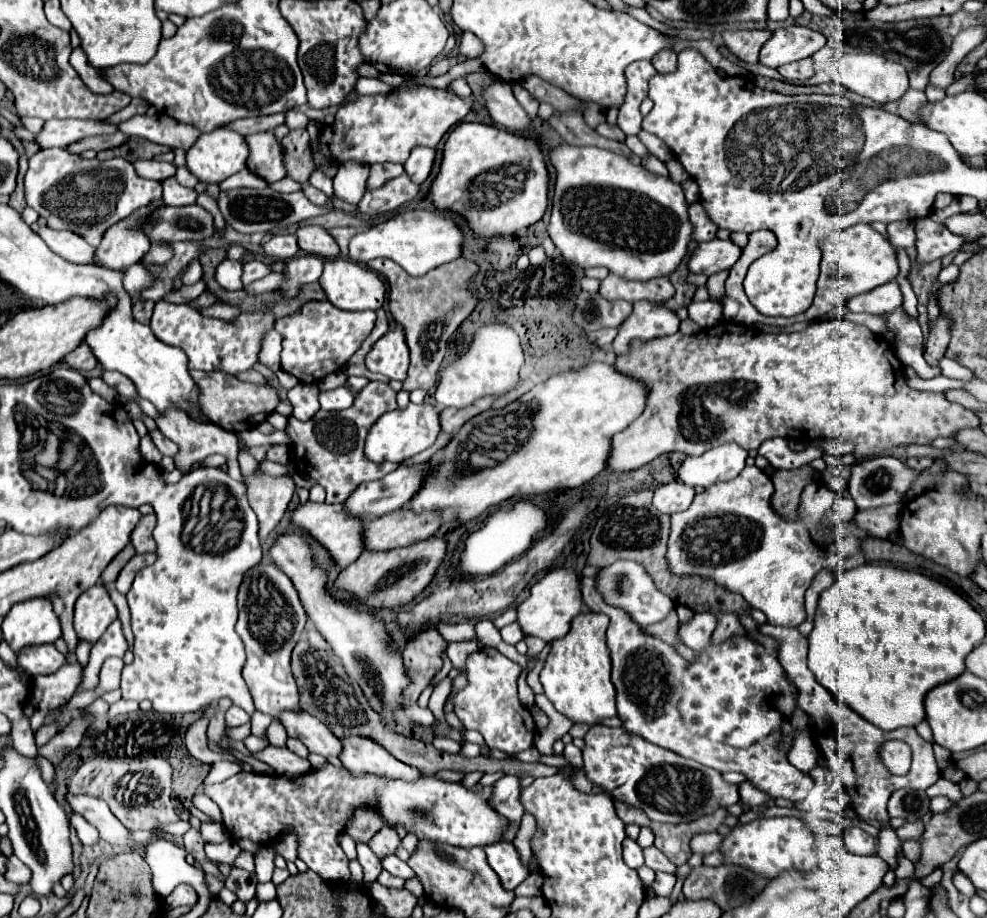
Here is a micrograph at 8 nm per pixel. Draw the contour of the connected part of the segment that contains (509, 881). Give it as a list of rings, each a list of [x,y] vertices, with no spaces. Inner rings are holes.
[[[506,841],[492,843],[486,845],[484,851],[488,855],[490,867],[498,873],[506,889],[516,889],[528,877],[528,867],[520,859],[520,853],[514,847],[514,843],[506,843]]]

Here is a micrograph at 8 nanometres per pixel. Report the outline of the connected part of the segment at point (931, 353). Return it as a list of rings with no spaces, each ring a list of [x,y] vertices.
[[[940,315],[940,319],[932,325],[932,331],[930,331],[930,337],[926,341],[926,349],[924,349],[924,355],[926,355],[926,361],[932,365],[932,367],[938,367],[940,365],[940,359],[944,357],[944,351],[948,347],[948,341],[950,341],[950,335],[948,335],[948,319],[944,315]]]

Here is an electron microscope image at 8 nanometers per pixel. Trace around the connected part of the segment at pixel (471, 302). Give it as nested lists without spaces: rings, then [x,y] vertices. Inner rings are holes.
[[[374,259],[368,263],[368,267],[384,275],[384,279],[388,281],[390,313],[406,331],[406,343],[410,347],[410,369],[402,389],[432,389],[438,381],[438,371],[446,353],[448,337],[458,329],[458,325],[466,319],[466,313],[472,313],[476,305],[476,297],[468,291],[466,283],[476,275],[478,265],[468,259],[456,259],[434,271],[428,271],[422,277],[406,275],[406,271],[402,271],[402,267],[398,267],[390,259]]]

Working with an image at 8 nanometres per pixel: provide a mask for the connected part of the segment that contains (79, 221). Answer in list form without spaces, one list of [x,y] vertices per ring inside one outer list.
[[[54,147],[54,149],[40,149],[38,153],[34,153],[30,157],[28,165],[30,167],[24,175],[24,193],[26,193],[28,207],[38,211],[38,215],[46,219],[50,229],[68,229],[68,231],[80,235],[82,239],[86,239],[86,243],[90,243],[94,247],[98,247],[98,243],[102,241],[102,235],[106,233],[108,227],[112,227],[120,219],[128,217],[136,207],[146,205],[162,195],[162,185],[158,181],[142,179],[134,171],[134,165],[126,159],[108,159],[108,161],[90,159],[88,161],[88,159],[82,159],[80,155],[68,153],[66,149]]]

